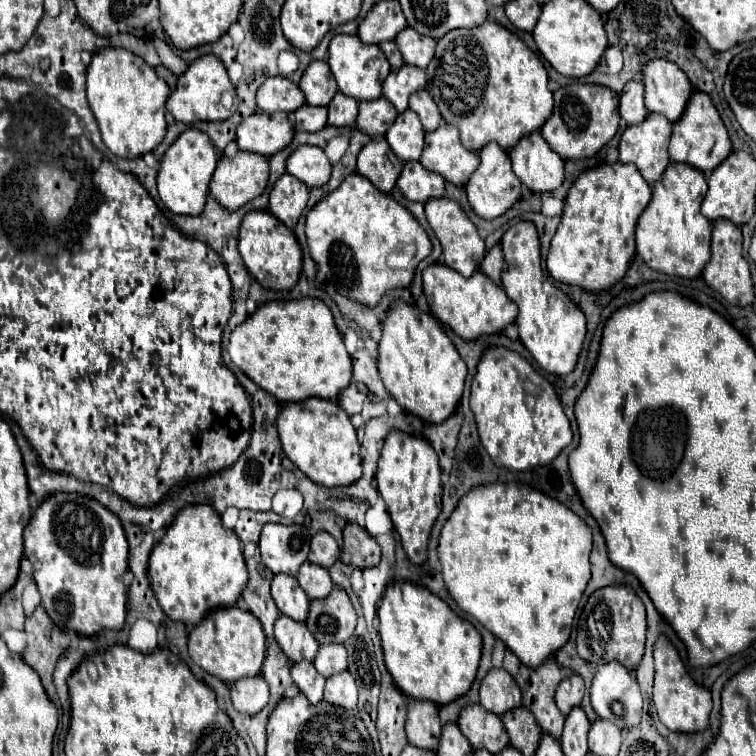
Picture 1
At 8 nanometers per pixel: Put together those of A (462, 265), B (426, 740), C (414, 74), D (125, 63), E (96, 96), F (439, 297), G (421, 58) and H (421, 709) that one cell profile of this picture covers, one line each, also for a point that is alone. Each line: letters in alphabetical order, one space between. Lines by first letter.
A
B H
C
D E
F
G

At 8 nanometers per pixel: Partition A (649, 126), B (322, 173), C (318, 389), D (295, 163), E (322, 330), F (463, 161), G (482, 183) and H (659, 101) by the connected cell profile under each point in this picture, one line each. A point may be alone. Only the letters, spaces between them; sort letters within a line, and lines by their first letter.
A
B D
C E
F
G
H

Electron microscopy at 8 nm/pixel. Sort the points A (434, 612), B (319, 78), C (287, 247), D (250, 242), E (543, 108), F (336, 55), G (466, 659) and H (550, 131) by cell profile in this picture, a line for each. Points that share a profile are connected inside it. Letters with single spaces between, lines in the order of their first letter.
A G
B
C D
E
F
H

